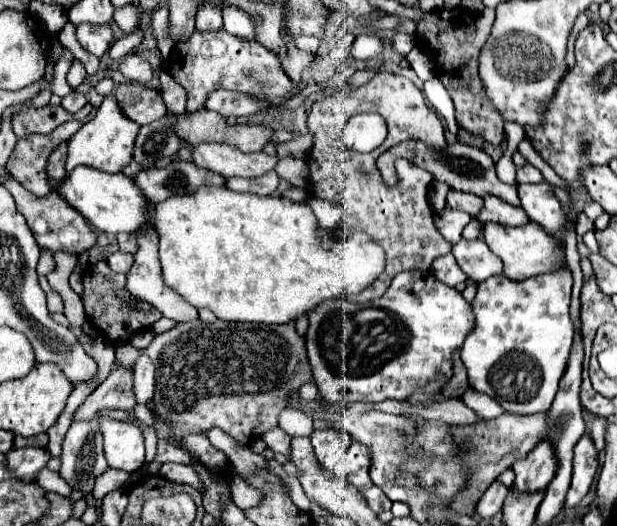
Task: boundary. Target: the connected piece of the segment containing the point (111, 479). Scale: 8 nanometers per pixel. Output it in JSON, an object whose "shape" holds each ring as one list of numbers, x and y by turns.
{"shape":[[108,467,102,475,96,477,96,485,92,489,94,501,100,505,100,501,104,499,104,495,110,493,110,491,116,491,116,489,124,487,124,483,128,481,128,477,130,477,130,473,124,473,124,471,118,471,118,469]]}

